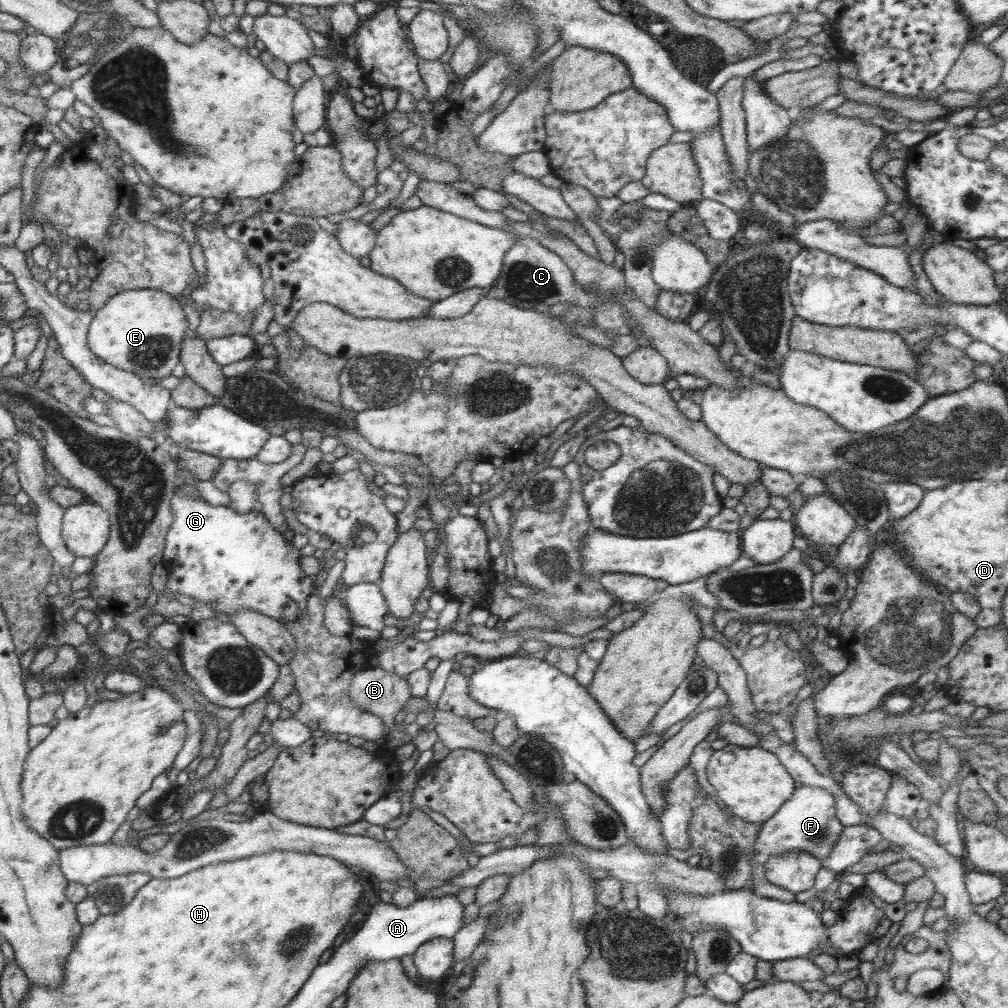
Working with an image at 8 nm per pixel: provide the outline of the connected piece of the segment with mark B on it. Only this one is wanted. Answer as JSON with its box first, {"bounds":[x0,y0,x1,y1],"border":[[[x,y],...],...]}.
{"bounds":[349,666,411,729],"border":[[[380,666],[375,669],[364,669],[350,679],[349,696],[357,708],[378,716],[383,722],[386,722],[389,729],[394,726],[394,718],[403,710],[411,697],[405,680],[389,674],[382,670]]]}

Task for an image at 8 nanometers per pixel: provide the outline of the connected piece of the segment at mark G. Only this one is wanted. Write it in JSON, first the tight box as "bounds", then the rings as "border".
{"bounds":[162,489,314,625],"border":[[[180,489],[174,492],[170,505],[174,522],[165,536],[162,558],[169,572],[165,586],[172,595],[176,596],[178,590],[194,600],[212,604],[214,612],[224,612],[227,616],[240,609],[252,609],[283,625],[304,613],[308,597],[314,590],[314,580],[300,568],[300,550],[274,530],[259,507],[240,514],[226,505],[213,506],[203,498],[190,498]]]}

